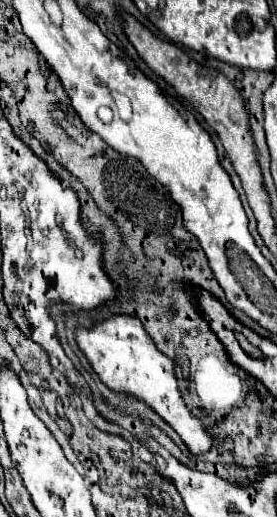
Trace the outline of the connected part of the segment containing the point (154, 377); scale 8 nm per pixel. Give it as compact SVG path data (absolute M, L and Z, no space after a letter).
M116 315L102 323L96 323L92 329L78 329L76 341L82 353L88 357L92 369L100 375L100 379L114 391L132 393L144 399L172 429L182 437L182 441L190 447L194 455L206 453L212 447L212 437L202 425L202 421L188 413L174 375L174 365L168 357L164 357L152 339L148 339L142 323L136 317Z

